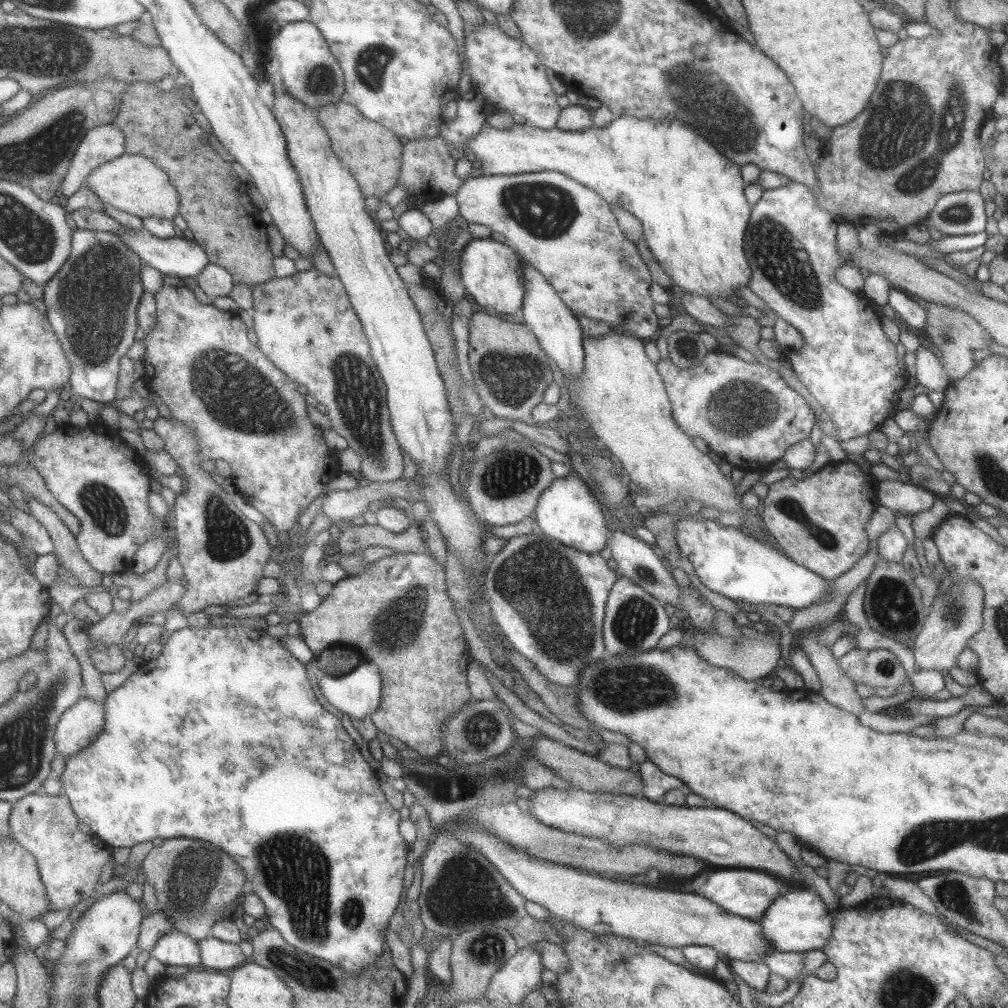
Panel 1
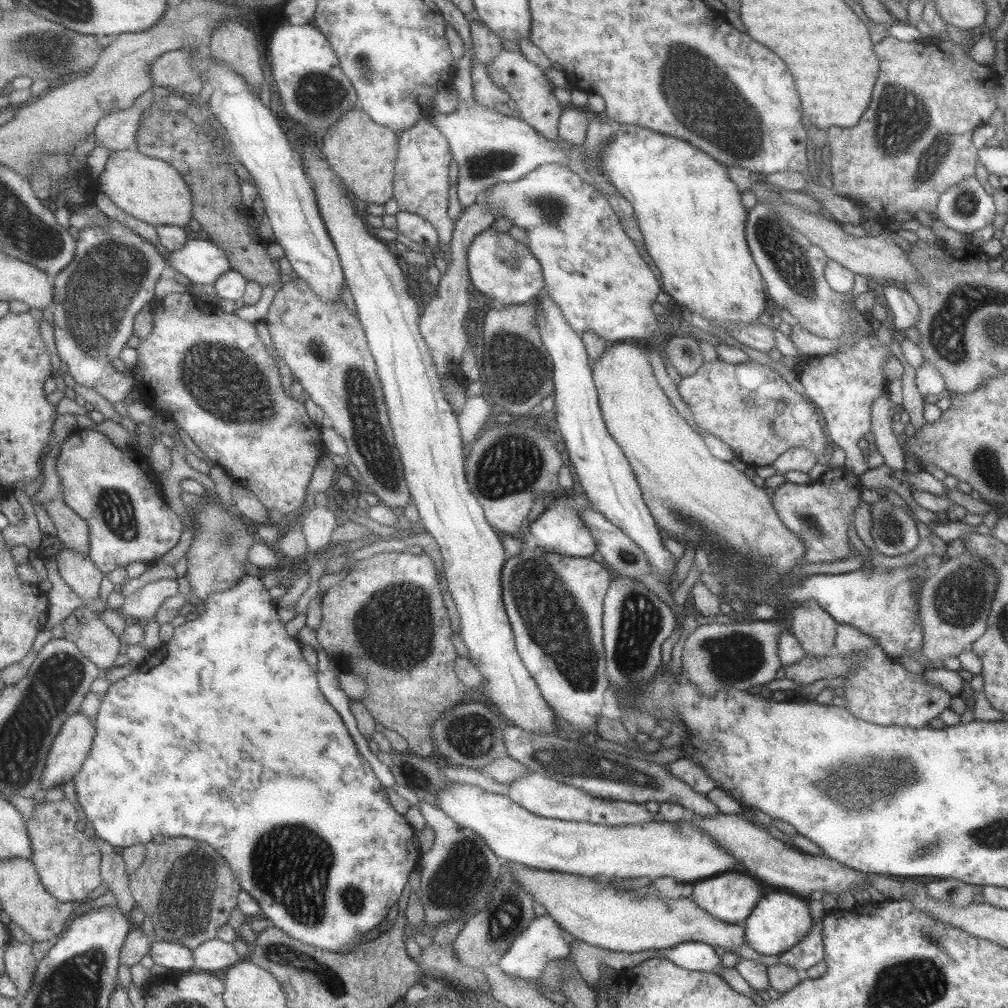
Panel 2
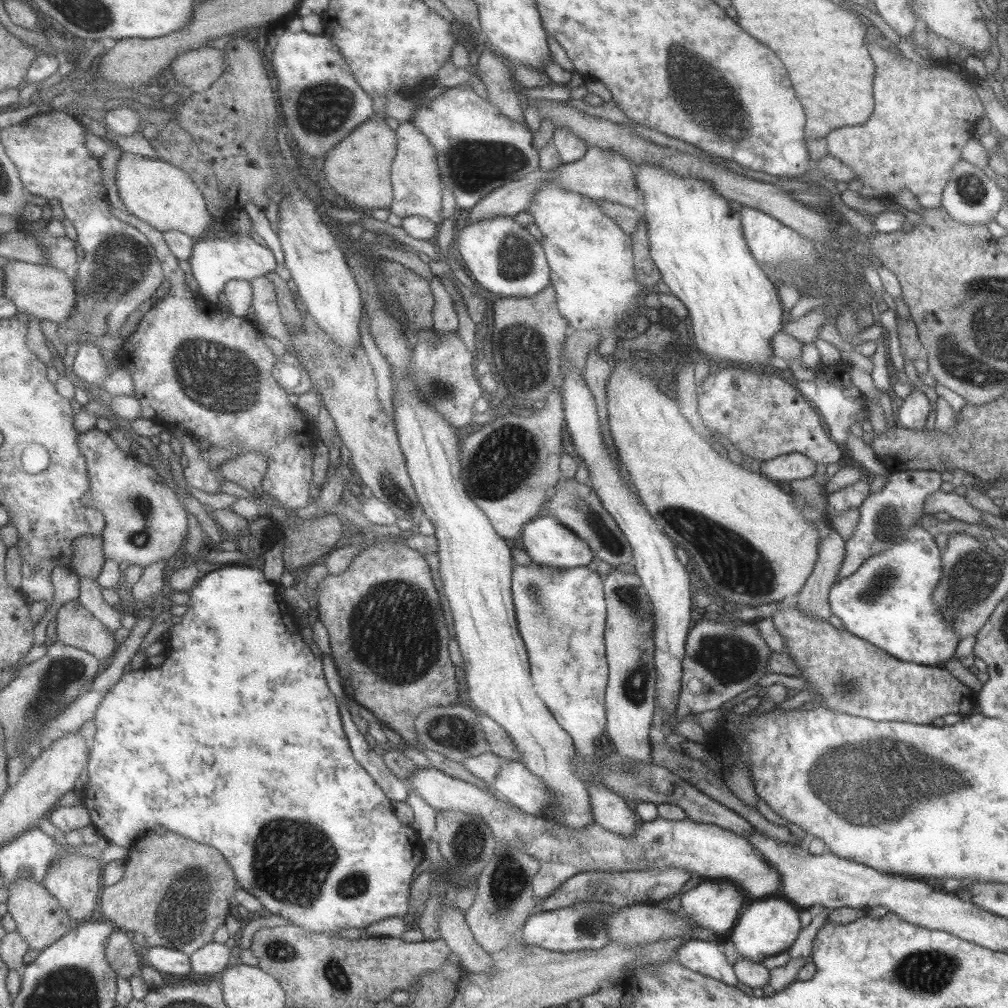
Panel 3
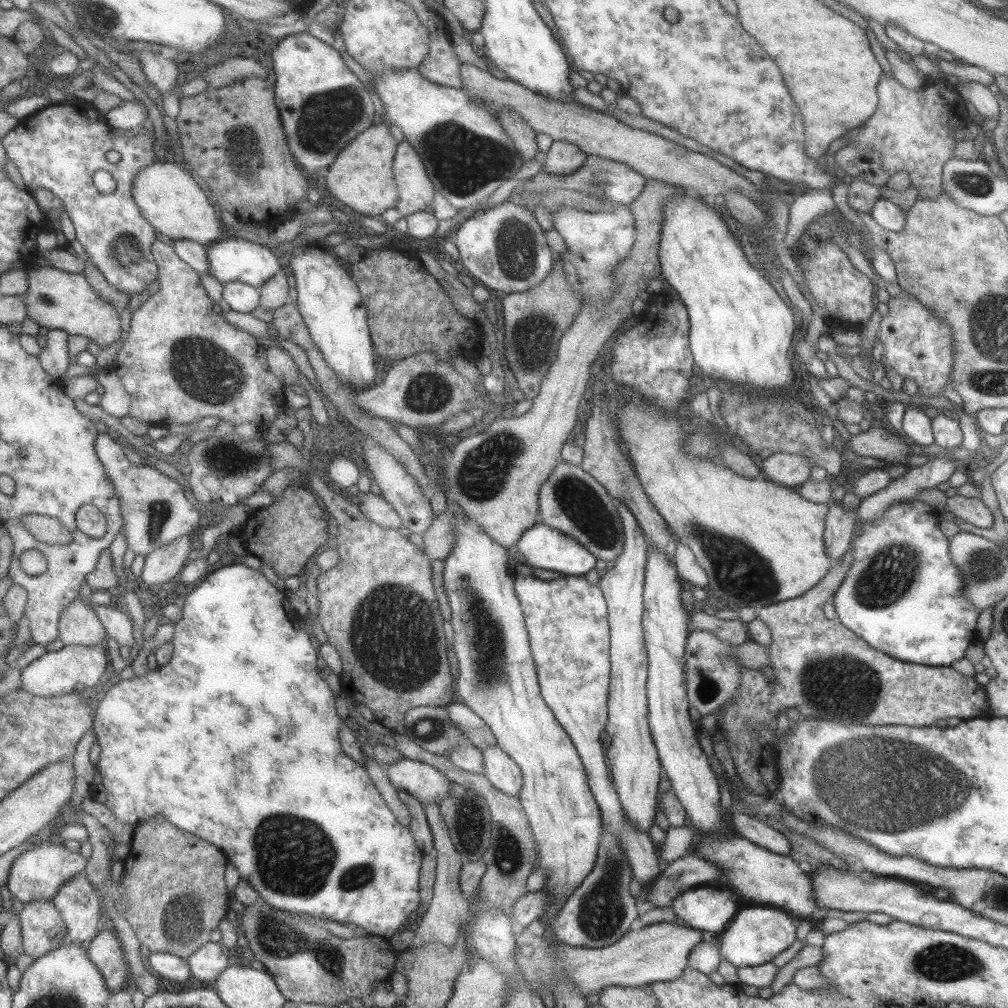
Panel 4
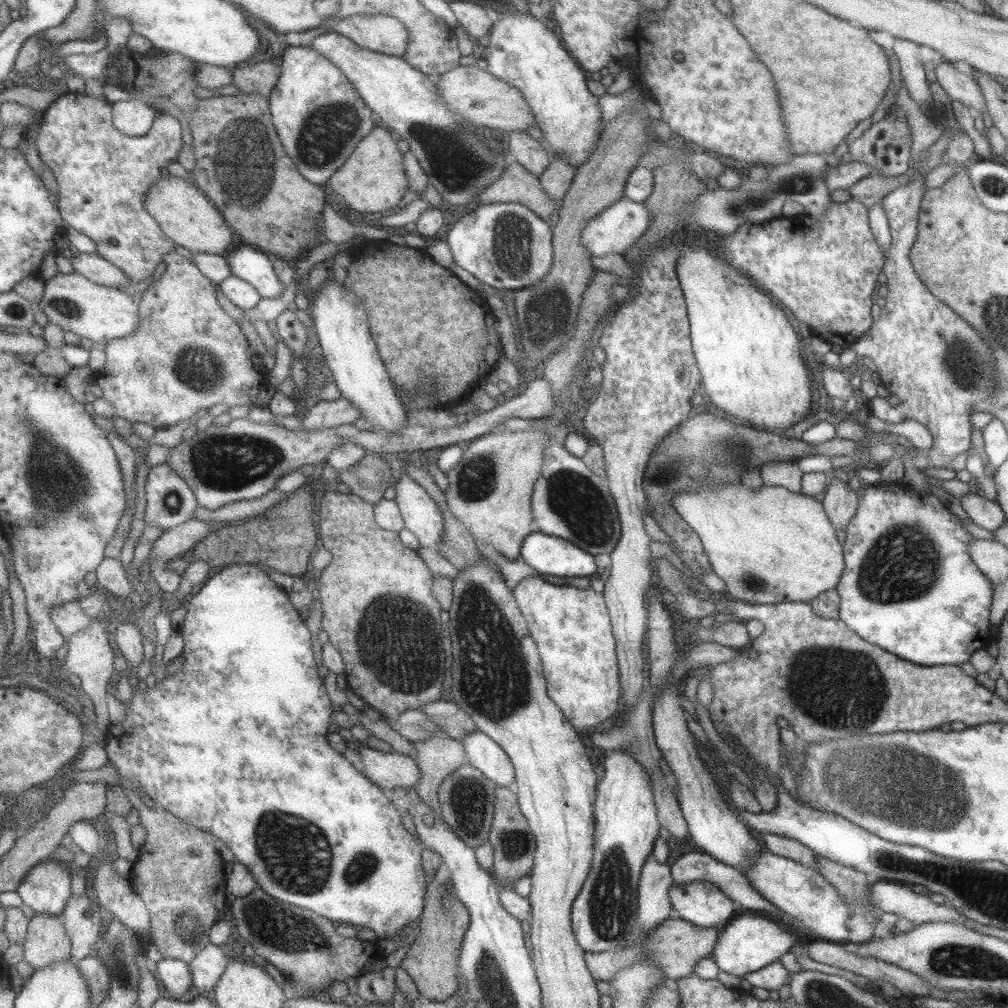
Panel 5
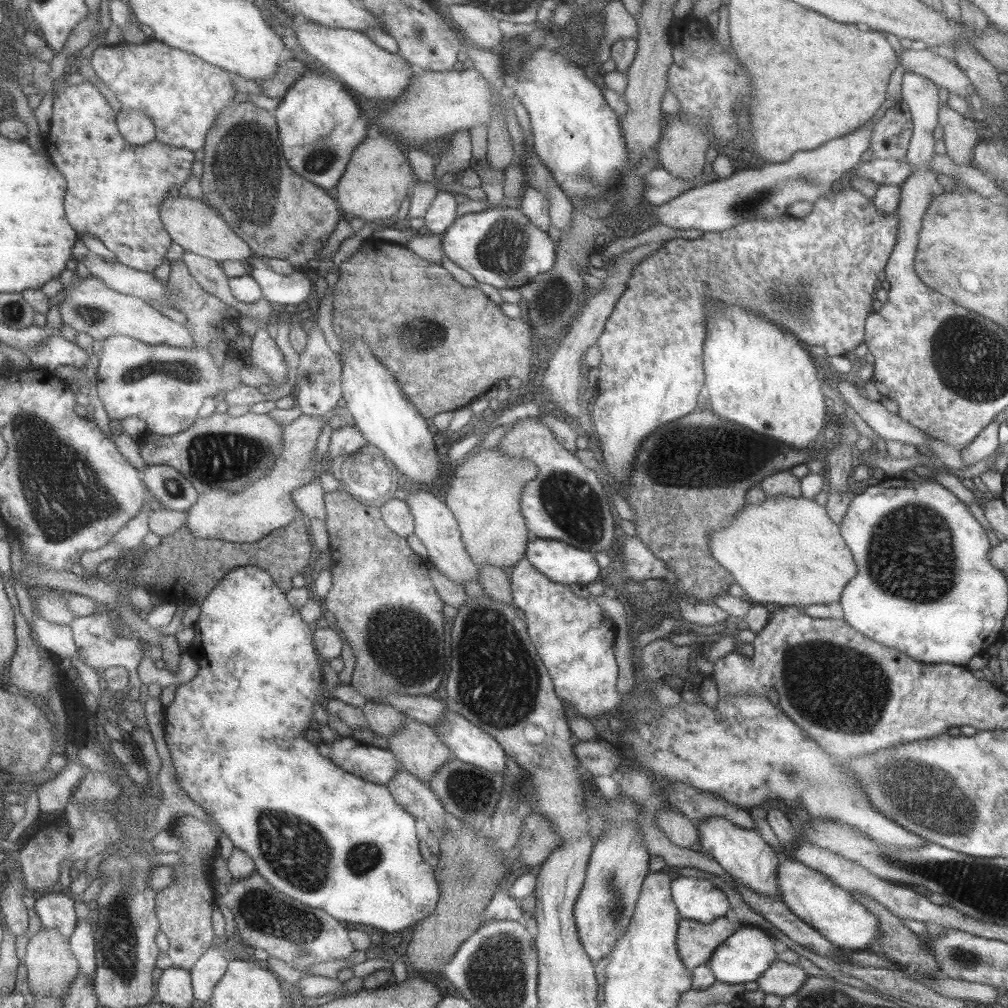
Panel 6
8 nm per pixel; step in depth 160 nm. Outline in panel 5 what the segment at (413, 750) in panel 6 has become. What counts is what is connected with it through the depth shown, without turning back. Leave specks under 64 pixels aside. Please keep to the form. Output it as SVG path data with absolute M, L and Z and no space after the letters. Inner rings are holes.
M444 733L432 734L427 740L412 743L415 749L413 760L420 772L415 792L433 812L440 814L438 786L448 774L468 763L464 746Z

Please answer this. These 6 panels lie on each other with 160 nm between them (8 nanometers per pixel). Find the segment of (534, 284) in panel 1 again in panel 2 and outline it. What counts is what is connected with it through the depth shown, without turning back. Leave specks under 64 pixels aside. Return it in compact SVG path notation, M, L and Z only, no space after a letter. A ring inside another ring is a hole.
M545 293L537 296L538 314L535 317L541 342L551 357L554 370L554 408L560 435L568 452L577 483L585 492L592 508L611 524L627 534L635 546L643 550L655 575L668 579L673 572L673 556L663 547L659 527L653 521L644 504L641 490L635 481L627 459L619 445L607 432L598 403L598 394L592 379L590 358L587 356L579 334L572 330L563 318L559 307Z

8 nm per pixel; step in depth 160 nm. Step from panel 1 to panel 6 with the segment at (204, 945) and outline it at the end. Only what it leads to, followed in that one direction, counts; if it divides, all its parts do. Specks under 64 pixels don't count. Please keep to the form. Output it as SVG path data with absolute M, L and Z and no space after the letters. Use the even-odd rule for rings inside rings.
M212 947L203 954L191 970L194 996L200 1006L206 1006L213 999L215 988L226 976L231 958L225 958L223 948Z

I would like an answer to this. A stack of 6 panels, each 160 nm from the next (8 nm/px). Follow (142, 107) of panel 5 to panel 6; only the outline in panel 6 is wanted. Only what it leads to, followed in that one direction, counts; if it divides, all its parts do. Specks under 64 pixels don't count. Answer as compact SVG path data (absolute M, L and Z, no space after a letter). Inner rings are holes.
M121 108L117 113L119 133L133 145L148 145L157 140L155 121L145 112Z

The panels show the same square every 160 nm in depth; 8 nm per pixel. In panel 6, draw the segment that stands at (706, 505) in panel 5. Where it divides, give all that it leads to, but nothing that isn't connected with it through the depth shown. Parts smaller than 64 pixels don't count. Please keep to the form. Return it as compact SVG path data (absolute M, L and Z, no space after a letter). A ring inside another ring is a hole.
M771 496L761 504L745 504L735 514L735 520L709 534L707 547L709 553L739 584L743 591L742 597L752 604L779 606L795 606L806 608L810 605L830 606L839 602L844 584L855 576L856 566L847 549L838 524L831 522L824 507L816 504L813 499L789 498L789 496Z

